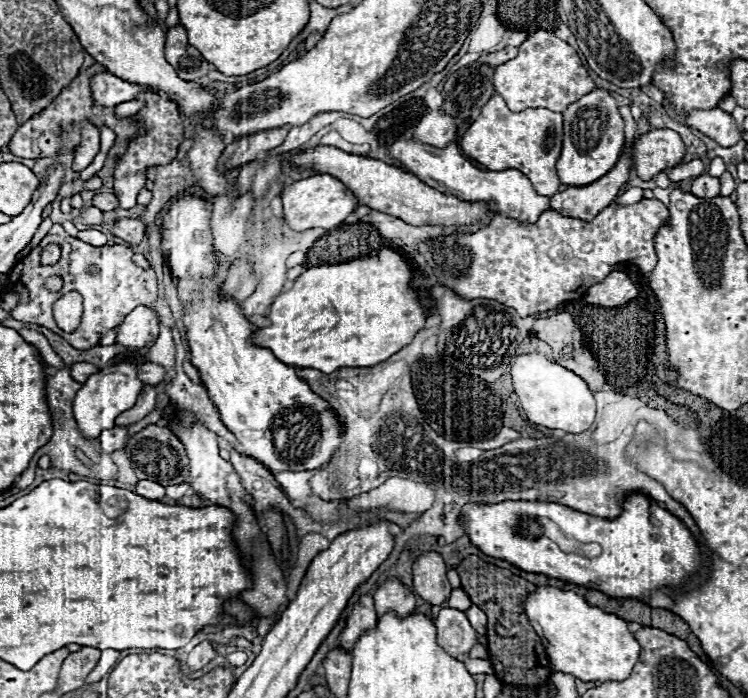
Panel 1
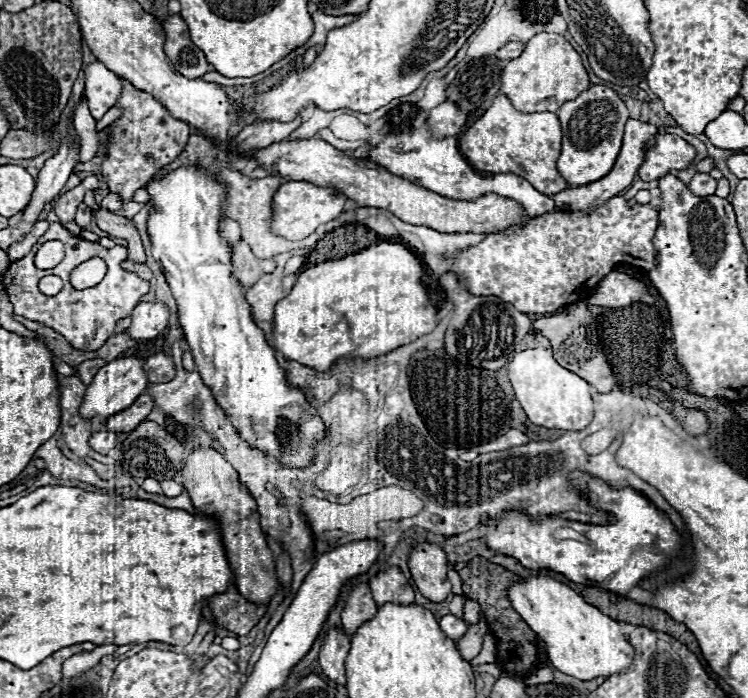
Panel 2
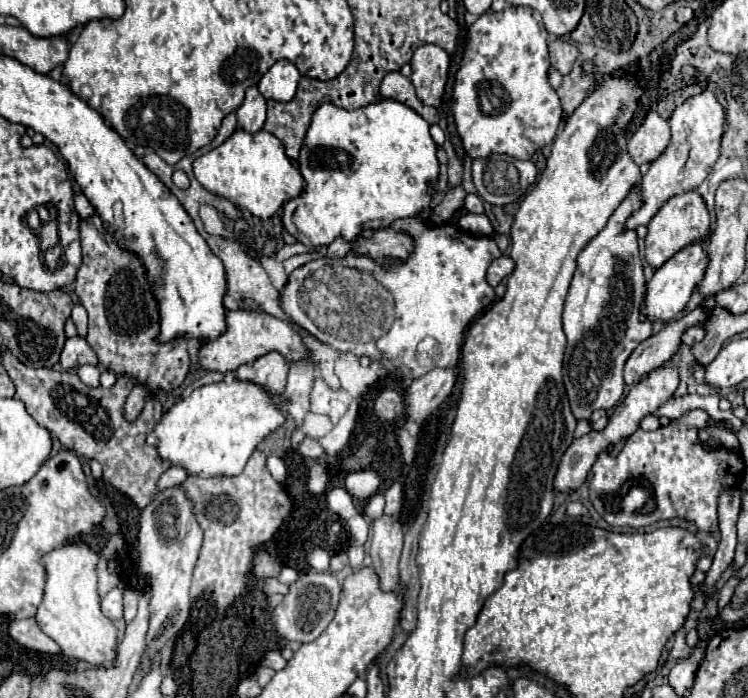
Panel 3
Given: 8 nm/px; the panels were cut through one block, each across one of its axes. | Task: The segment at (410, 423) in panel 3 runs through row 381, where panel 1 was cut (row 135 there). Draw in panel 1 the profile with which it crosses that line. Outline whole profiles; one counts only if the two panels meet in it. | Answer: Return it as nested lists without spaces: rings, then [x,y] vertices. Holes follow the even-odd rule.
[[[434,110],[434,112],[428,112],[426,116],[422,116],[422,120],[414,128],[412,136],[424,144],[442,148],[454,140],[456,122],[452,116],[446,116],[446,112]]]

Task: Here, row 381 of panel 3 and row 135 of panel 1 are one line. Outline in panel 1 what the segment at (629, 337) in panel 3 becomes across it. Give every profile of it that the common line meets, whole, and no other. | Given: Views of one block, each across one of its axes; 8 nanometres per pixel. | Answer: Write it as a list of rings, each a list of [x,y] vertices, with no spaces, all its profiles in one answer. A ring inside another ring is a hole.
[[[594,88],[564,112],[564,148],[558,158],[558,178],[566,186],[588,186],[606,176],[618,162],[624,146],[624,120],[616,100],[604,88]]]

